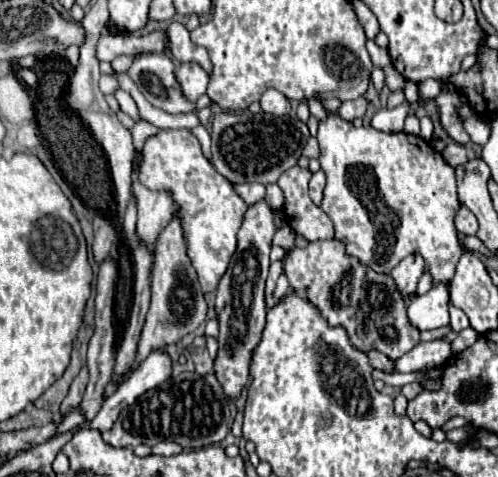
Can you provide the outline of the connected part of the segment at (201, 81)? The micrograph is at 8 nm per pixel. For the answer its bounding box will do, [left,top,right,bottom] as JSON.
[175,64,209,102]

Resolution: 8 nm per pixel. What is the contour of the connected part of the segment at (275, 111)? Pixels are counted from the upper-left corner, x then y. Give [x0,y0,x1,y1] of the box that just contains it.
[259,90,291,116]

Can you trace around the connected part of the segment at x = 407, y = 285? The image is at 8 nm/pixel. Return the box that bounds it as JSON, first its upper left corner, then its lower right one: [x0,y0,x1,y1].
[391,254,425,304]

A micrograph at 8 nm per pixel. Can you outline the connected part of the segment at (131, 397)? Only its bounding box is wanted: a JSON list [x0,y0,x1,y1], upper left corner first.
[89,350,171,432]

